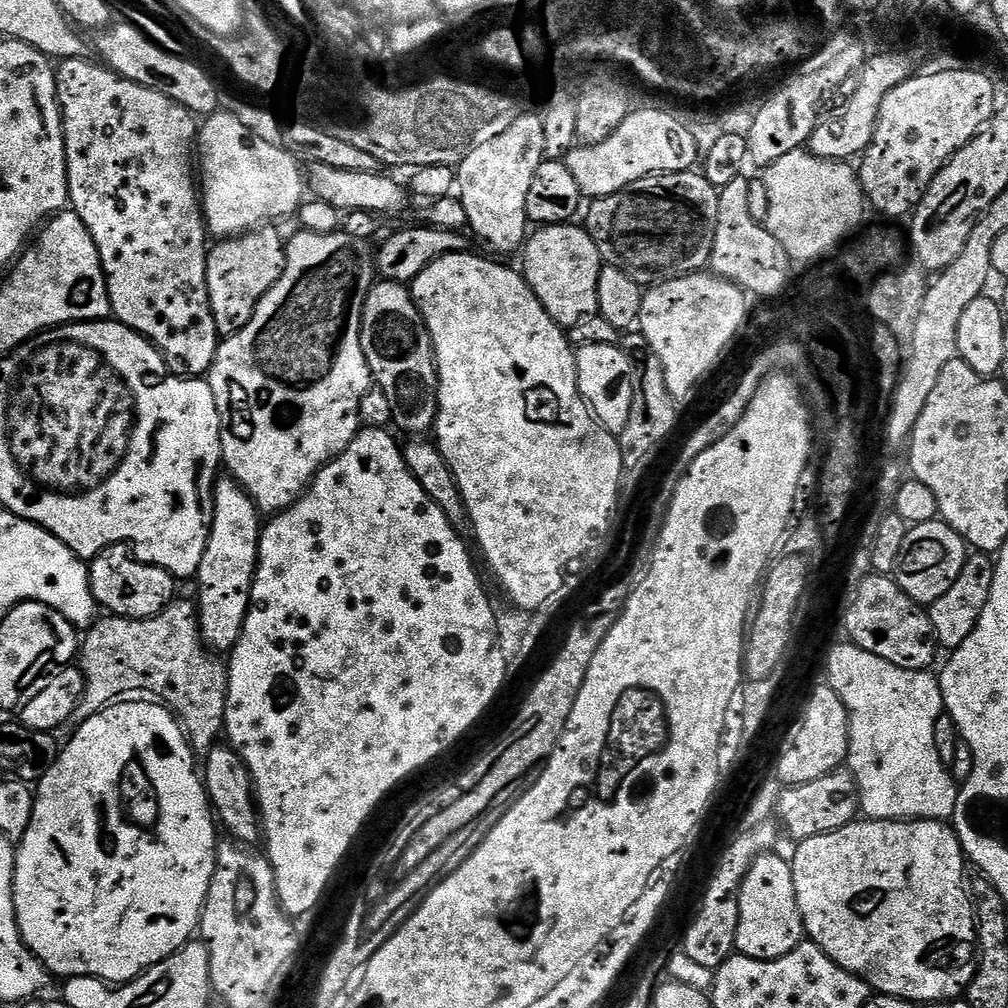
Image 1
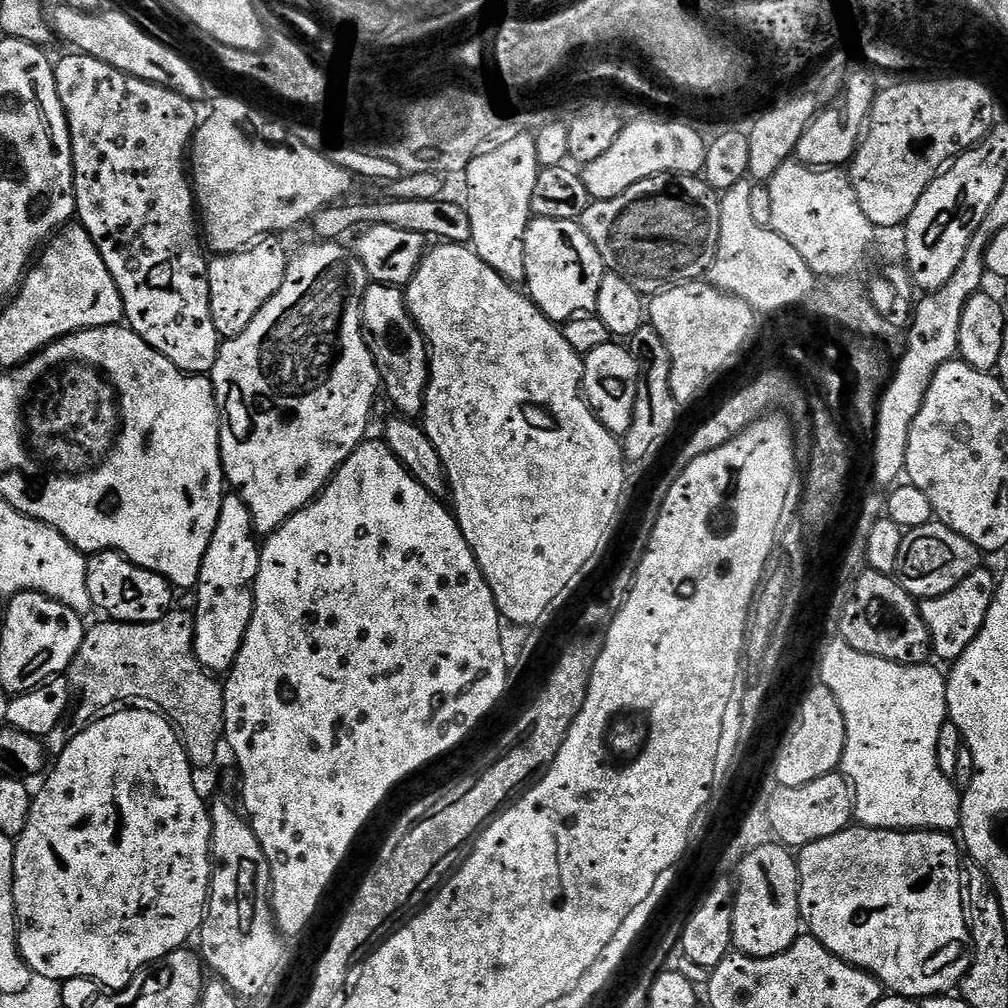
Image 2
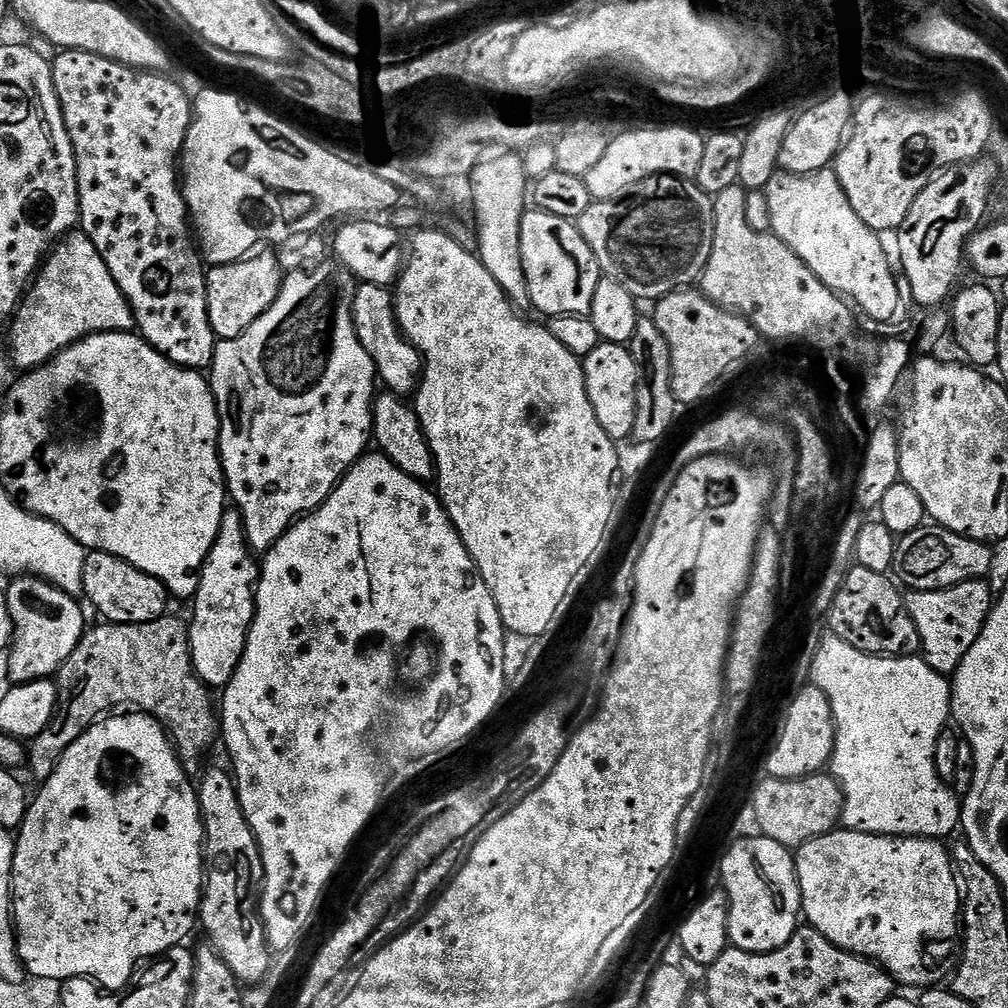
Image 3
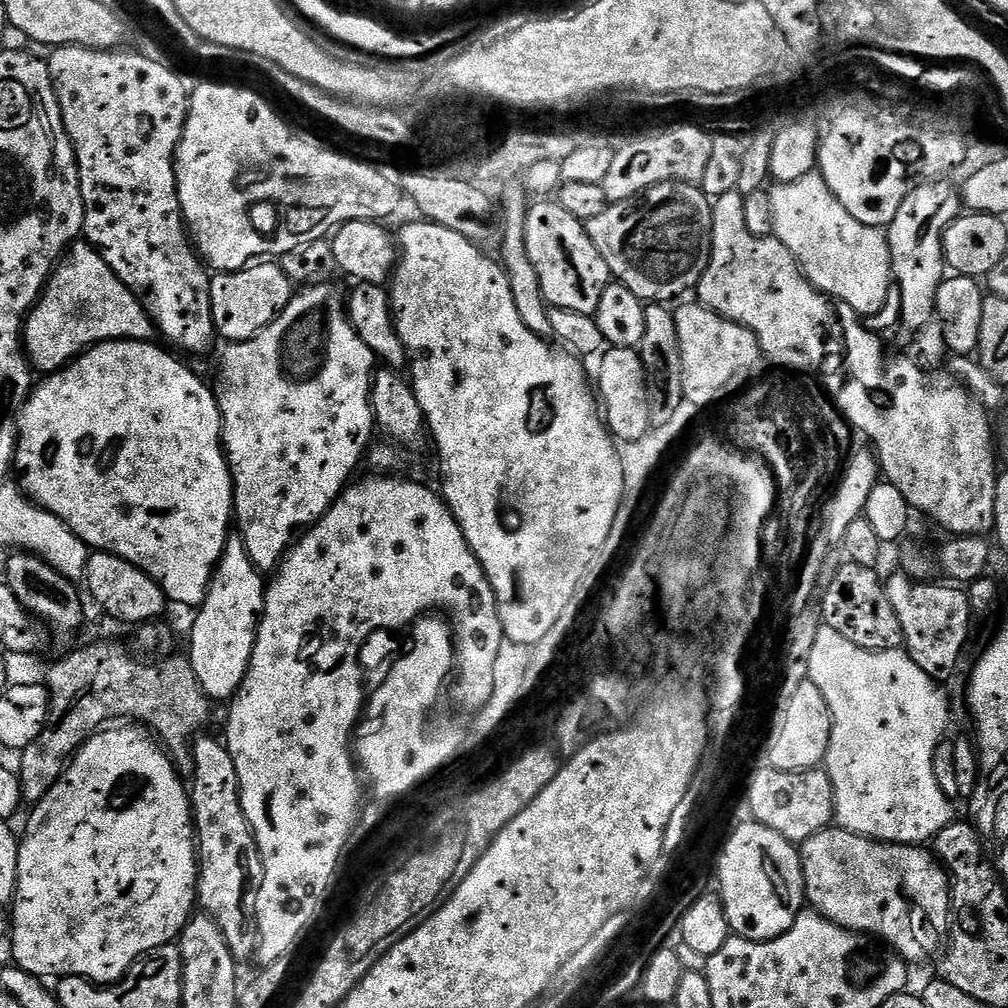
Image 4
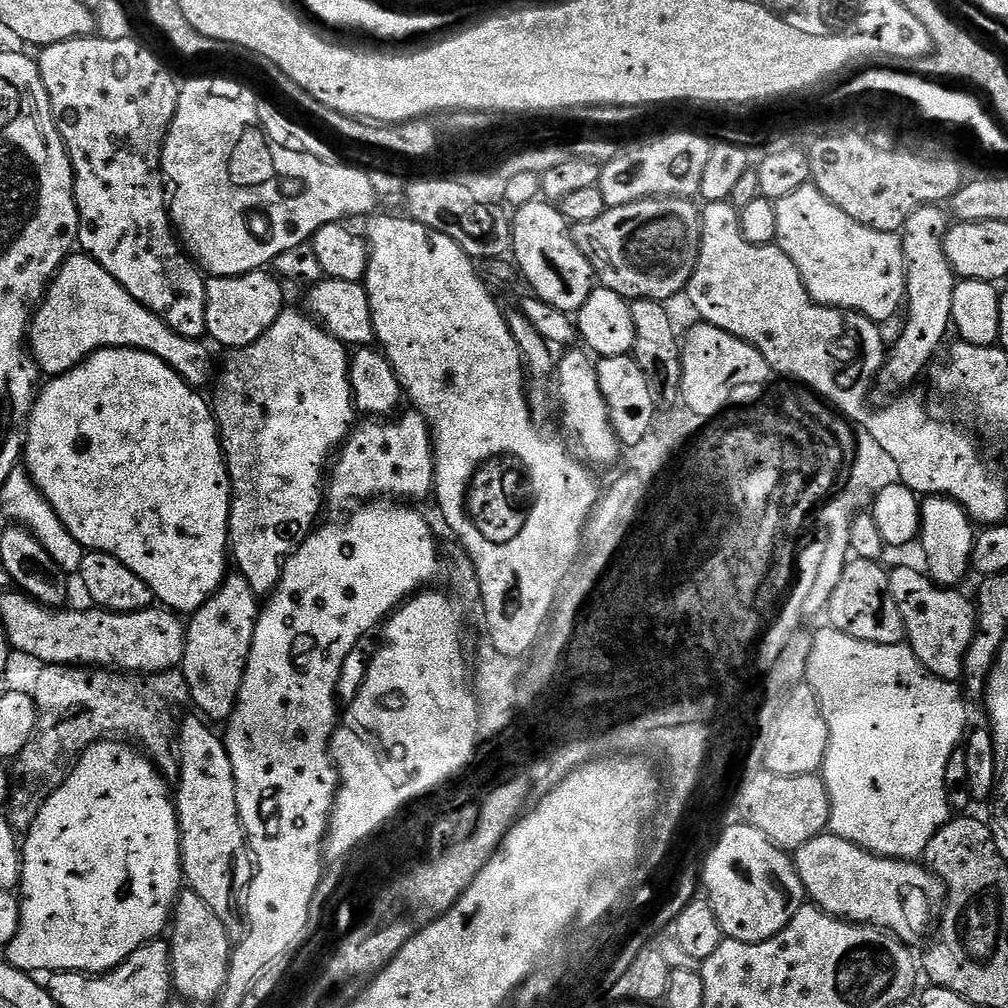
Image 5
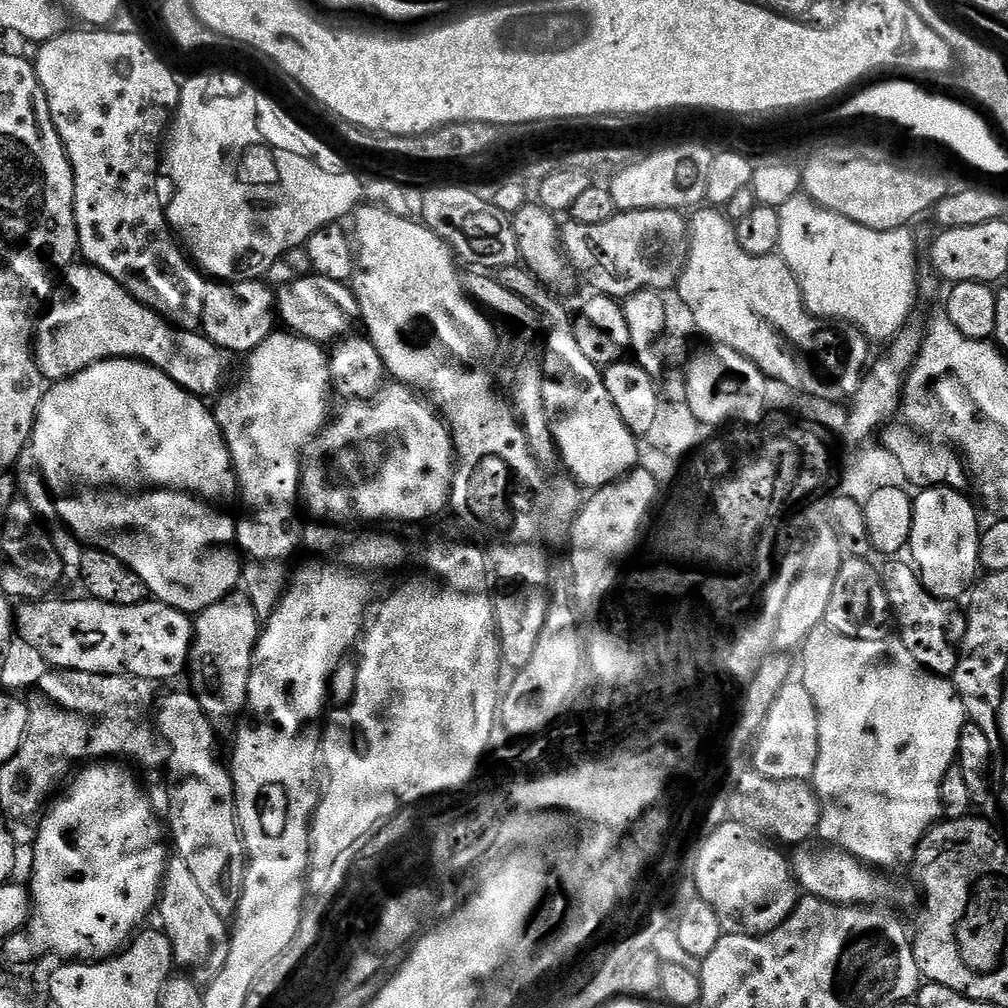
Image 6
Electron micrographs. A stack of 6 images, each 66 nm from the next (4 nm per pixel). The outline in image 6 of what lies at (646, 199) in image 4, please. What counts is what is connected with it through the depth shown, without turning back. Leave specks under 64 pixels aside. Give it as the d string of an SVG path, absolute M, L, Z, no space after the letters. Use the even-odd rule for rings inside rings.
M675 208L617 211L606 222L598 222L598 226L586 226L573 219L567 223L559 225L560 246L577 273L592 268L592 284L597 293L623 298L642 288L675 289L688 257L688 220L683 211Z

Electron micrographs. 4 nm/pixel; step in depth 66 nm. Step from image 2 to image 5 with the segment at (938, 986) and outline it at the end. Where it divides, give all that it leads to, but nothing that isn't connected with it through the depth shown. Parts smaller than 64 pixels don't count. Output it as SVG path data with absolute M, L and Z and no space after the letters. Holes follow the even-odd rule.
M831 834L818 835L795 849L794 863L807 899L815 907L849 924L883 928L909 946L933 931L938 905L946 896L939 879L923 863L875 856Z

